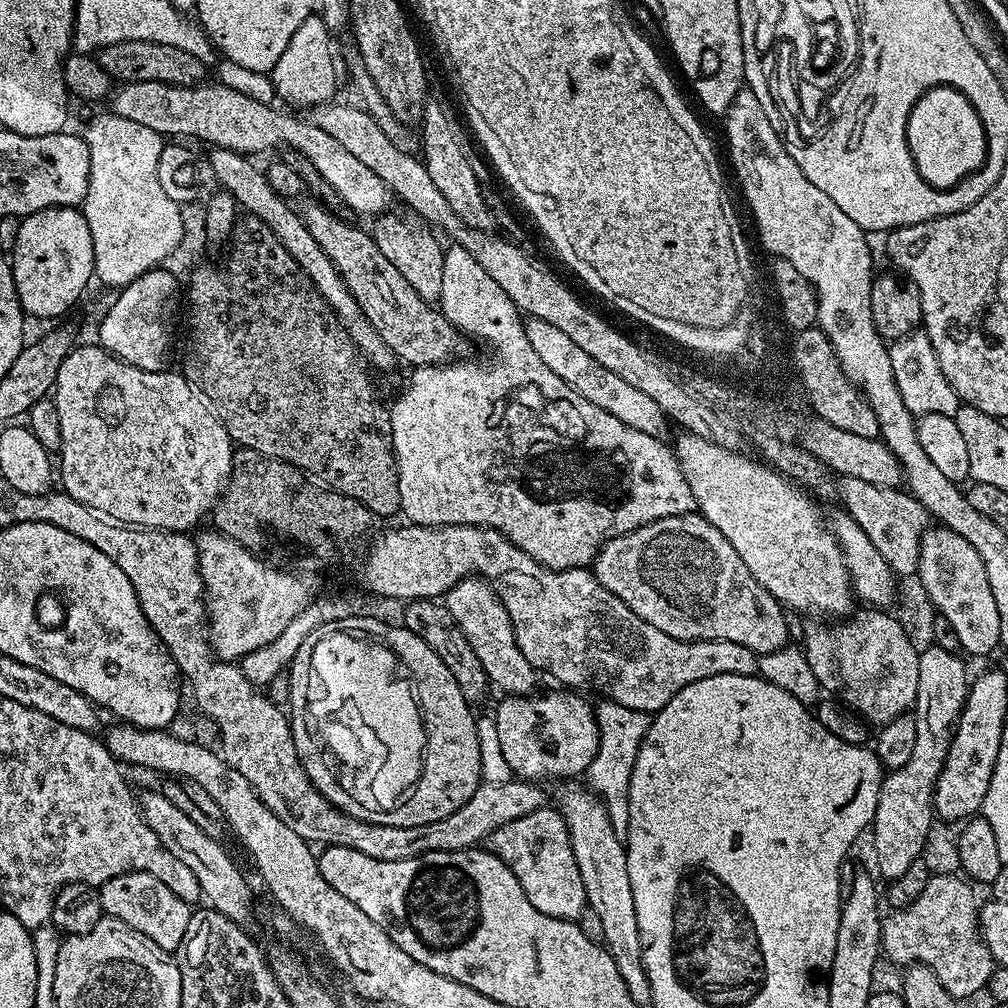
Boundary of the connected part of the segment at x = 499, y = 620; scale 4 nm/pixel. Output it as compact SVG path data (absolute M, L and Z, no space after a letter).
M473 574L467 580L458 582L442 597L444 609L454 618L454 622L466 634L466 642L474 649L474 654L482 662L487 679L502 688L502 692L512 696L526 696L533 691L536 684L537 669L518 650L518 642L514 638L514 626L510 622L510 614L502 606L496 596L496 590L489 581Z

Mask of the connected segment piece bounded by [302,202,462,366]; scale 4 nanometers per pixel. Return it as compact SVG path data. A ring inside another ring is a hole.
M312 202L302 209L304 225L314 234L314 242L326 250L326 254L334 262L338 274L346 282L350 294L362 306L362 314L370 318L370 326L382 334L382 342L391 350L397 361L405 360L411 366L426 364L444 364L451 361L452 356L460 348L462 333L444 317L439 307L423 300L410 282L398 274L398 269L378 250L375 240L367 231L347 224L340 216L320 202Z

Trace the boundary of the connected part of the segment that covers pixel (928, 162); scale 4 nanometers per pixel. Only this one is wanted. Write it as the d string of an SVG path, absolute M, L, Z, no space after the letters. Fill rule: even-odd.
M940 85L925 92L912 107L910 118L907 120L907 142L916 169L924 180L935 188L952 188L953 185L961 183L970 173L981 167L987 152L985 130L976 108L959 89L947 85Z

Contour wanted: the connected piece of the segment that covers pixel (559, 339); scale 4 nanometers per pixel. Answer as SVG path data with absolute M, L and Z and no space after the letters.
M528 318L523 321L522 327L534 354L538 354L543 364L554 370L554 374L558 374L558 378L562 378L562 382L566 382L566 386L574 390L574 394L582 394L586 402L594 402L594 406L602 406L606 414L614 414L618 422L626 422L626 426L634 426L634 430L642 430L642 434L660 436L663 433L666 417L658 402L642 394L642 390L630 386L630 382L618 378L618 374L606 370L606 366L594 362L594 358L590 358L590 354L586 354L586 350L580 349L575 342L570 342L570 337L563 330L558 330L558 326Z

